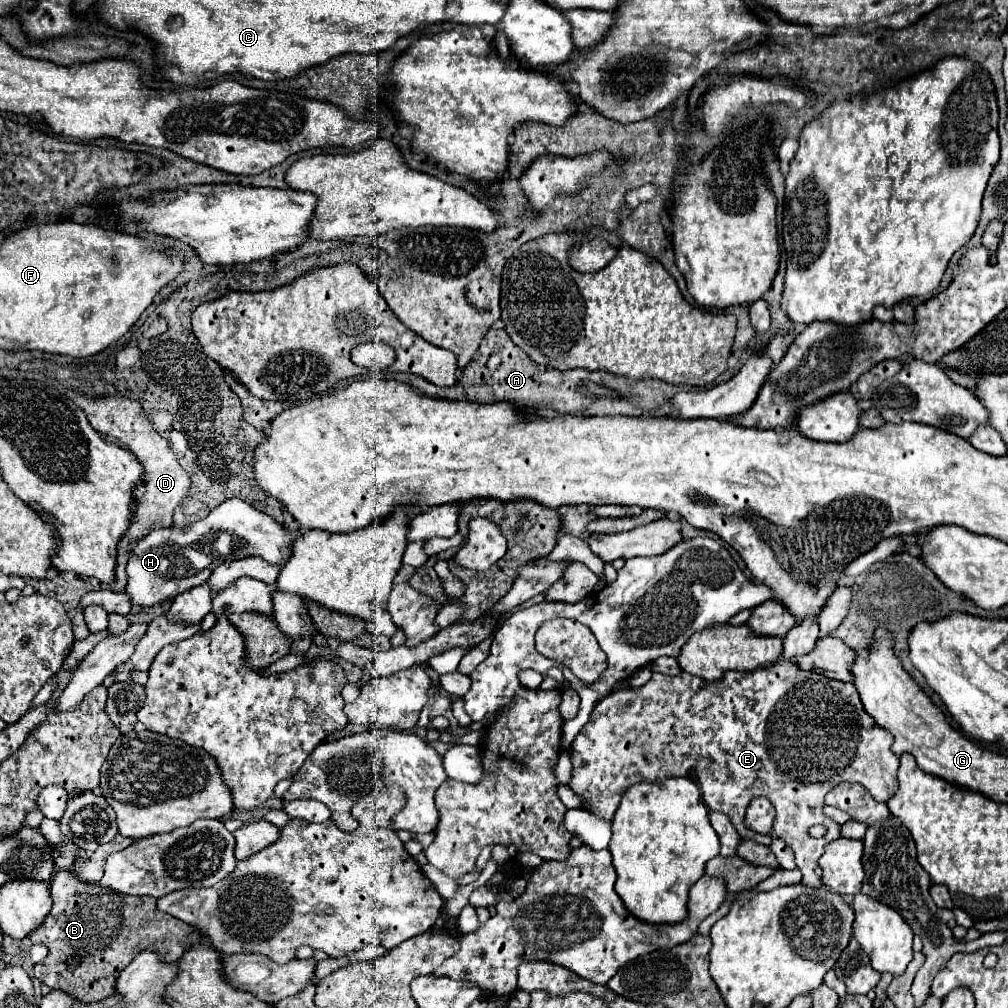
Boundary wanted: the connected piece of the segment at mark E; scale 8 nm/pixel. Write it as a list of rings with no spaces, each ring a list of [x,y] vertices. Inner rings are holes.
[[[785,658],[765,670],[753,670],[753,674],[729,672],[721,682],[705,682],[687,672],[677,676],[655,672],[645,686],[613,690],[597,702],[589,722],[573,742],[573,780],[569,786],[583,796],[595,816],[611,820],[623,796],[623,784],[625,790],[629,790],[629,786],[637,782],[659,782],[673,776],[693,778],[703,790],[705,806],[727,814],[741,838],[765,846],[769,846],[773,838],[781,838],[795,854],[795,864],[803,874],[801,882],[819,888],[823,884],[815,874],[815,862],[825,852],[825,846],[841,836],[841,824],[823,812],[825,794],[847,780],[863,784],[877,802],[887,802],[897,790],[899,768],[899,758],[891,752],[891,744],[891,734],[885,734],[863,710],[853,682],[839,682],[805,672]],[[757,796],[769,798],[777,812],[771,834],[757,834],[745,826],[745,810]],[[815,824],[827,828],[823,838],[809,836],[809,828]]]

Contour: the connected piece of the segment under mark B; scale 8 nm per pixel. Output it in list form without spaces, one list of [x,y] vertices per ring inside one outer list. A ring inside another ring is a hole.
[[[57,870],[53,882],[51,882],[51,898],[53,908],[43,920],[43,924],[29,934],[29,940],[33,944],[45,944],[49,948],[47,958],[41,964],[35,964],[33,972],[39,982],[49,986],[51,990],[63,990],[69,992],[83,1002],[99,1002],[113,994],[115,978],[121,974],[121,970],[144,950],[159,949],[155,944],[164,944],[166,959],[179,960],[184,951],[191,944],[191,934],[195,934],[195,928],[157,910],[157,900],[153,896],[125,896],[117,894],[113,890],[101,890],[99,884],[85,884],[79,880],[79,876],[69,870]],[[69,958],[79,958],[81,964],[75,968],[69,968],[65,962]]]

